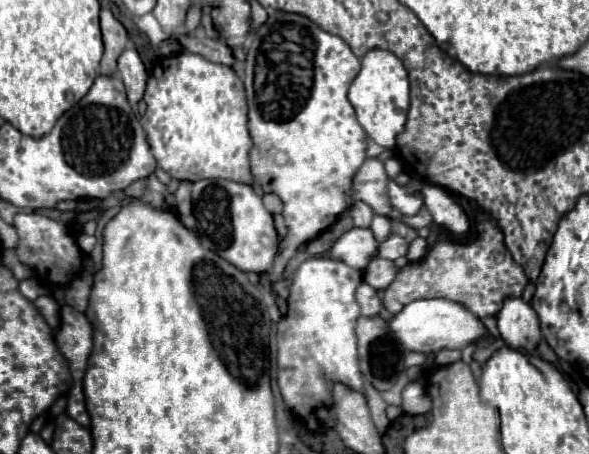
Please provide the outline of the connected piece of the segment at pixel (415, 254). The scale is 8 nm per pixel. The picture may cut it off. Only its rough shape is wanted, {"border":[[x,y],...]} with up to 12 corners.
{"border":[[416,237],[410,243],[408,259],[420,261],[426,253],[426,239]]}

